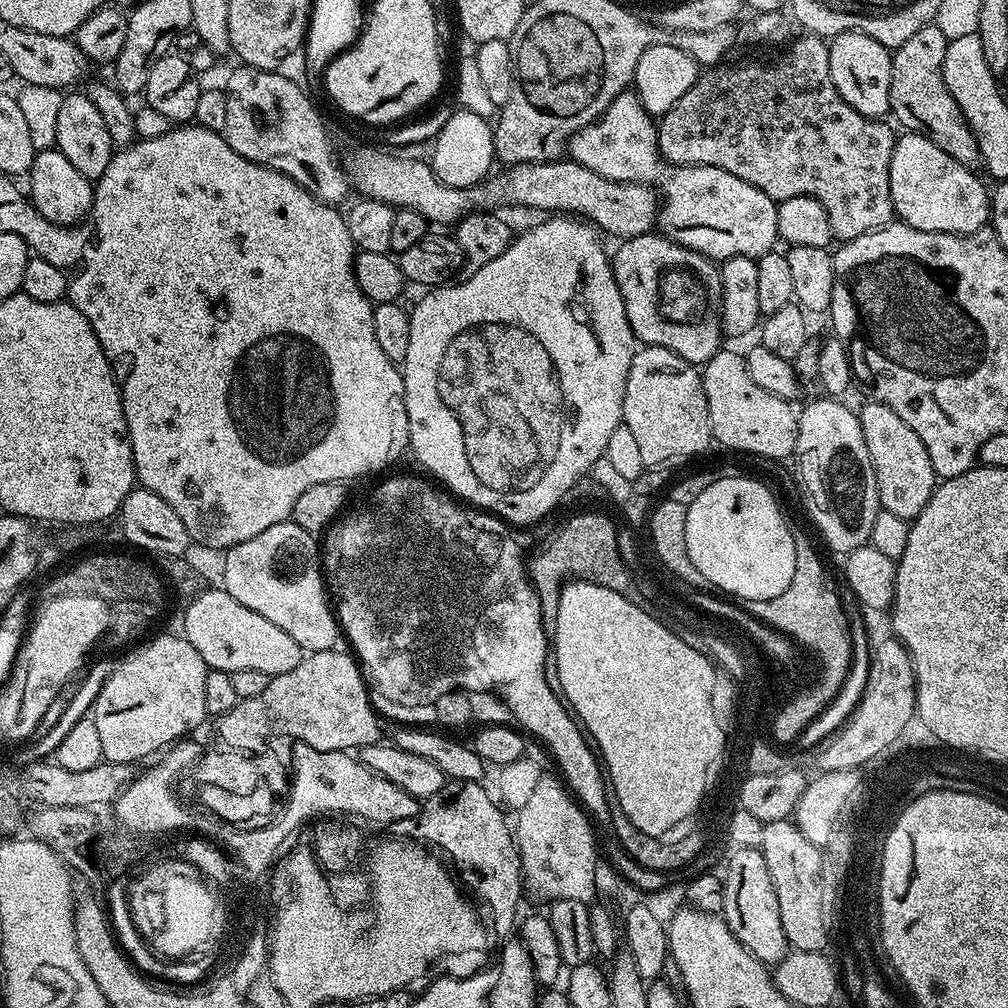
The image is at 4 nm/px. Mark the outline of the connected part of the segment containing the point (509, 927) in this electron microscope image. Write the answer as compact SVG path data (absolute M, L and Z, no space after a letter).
M447 781L440 794L432 795L431 798L423 801L417 816L399 819L398 822L388 826L388 832L395 839L406 839L413 843L424 843L431 847L441 848L454 861L460 862L464 867L478 872L483 878L480 894L485 906L488 908L490 916L490 918L488 917L489 929L495 937L506 938L515 931L519 917L518 906L520 898L522 894L524 895L521 858L520 852L516 848L509 820L507 822L504 818L504 814L500 810L501 805L496 800L497 805L495 804L484 786L481 781Z

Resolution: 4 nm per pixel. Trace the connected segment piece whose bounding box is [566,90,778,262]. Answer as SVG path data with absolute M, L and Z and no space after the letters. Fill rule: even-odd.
M635 91L620 92L606 106L606 110L590 126L578 130L567 141L567 155L574 162L586 166L586 170L594 170L607 180L617 180L627 184L647 184L658 193L662 203L658 208L658 232L667 236L675 244L686 246L710 260L723 262L735 256L759 258L777 247L778 214L777 201L772 200L758 186L750 186L750 182L742 182L742 178L734 178L726 170L718 166L702 166L701 164L672 164L660 153L657 121L642 106L640 97Z

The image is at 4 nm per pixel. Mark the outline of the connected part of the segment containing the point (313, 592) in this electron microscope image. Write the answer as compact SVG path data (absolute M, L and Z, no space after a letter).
M285 522L270 526L270 530L262 530L258 538L250 538L223 553L224 591L238 602L242 602L242 606L254 610L254 614L262 614L262 618L286 630L286 634L290 634L290 638L294 638L300 649L308 654L335 649L336 634L338 636L337 617L334 615L333 605L331 603L328 605L329 593L326 591L326 579L321 563L322 548L318 540L316 544L316 540L317 537L302 530L302 526Z

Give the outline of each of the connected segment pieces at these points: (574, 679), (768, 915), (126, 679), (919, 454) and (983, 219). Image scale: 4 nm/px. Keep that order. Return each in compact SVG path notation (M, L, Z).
M573 579L571 584L572 588L563 589L554 621L554 653L557 658L558 676L563 684L563 699L570 702L571 711L578 717L579 723L586 726L587 735L594 741L595 747L604 748L602 764L610 773L610 787L614 794L620 796L622 808L629 810L635 825L646 826L647 832L654 833L657 833L659 827L675 829L678 822L687 821L684 819L696 807L701 807L702 797L706 792L704 787L710 778L706 762L712 760L715 748L720 747L718 729L714 726L712 712L704 712L704 688L712 688L712 673L702 673L702 665L696 664L696 656L688 656L688 648L680 648L678 640L664 640L664 630L658 630L646 614L638 614L636 608L624 608L627 595L614 594L609 588L590 586L585 580Z
M737 847L728 860L728 873L723 873L724 920L744 946L763 964L776 966L790 951L786 930L782 930L782 914L778 910L778 894L774 894L774 882L766 868L766 858L759 847Z
M180 634L156 636L149 644L143 644L139 645L141 648L137 652L130 653L124 661L120 660L115 665L102 686L96 703L91 707L90 715L98 726L102 754L110 764L135 765L136 760L144 760L152 755L155 757L161 750L183 741L208 716L205 687L206 674L210 669L202 654L198 654L198 650L194 650L194 646L190 646L190 642Z
M871 402L864 409L859 409L860 425L866 438L866 450L876 475L876 489L880 499L880 507L890 514L898 514L898 518L909 522L930 502L932 491L936 489L938 477L930 462L930 454L926 454L926 446L922 446L922 438L890 410L890 406L879 402Z
M908 132L897 139L890 158L890 198L893 213L918 230L965 236L990 220L990 192L971 168L954 162L946 150L938 150L930 138Z

